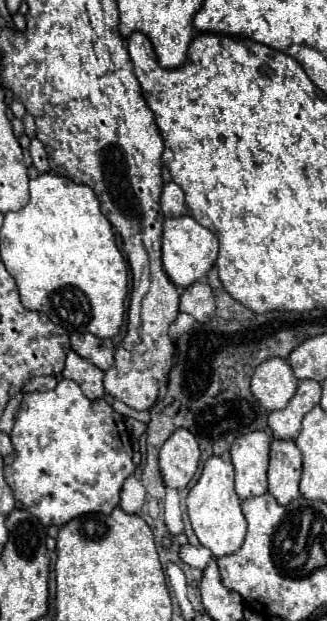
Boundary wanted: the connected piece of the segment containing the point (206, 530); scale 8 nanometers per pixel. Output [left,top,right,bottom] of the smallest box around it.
[187,456,247,558]

